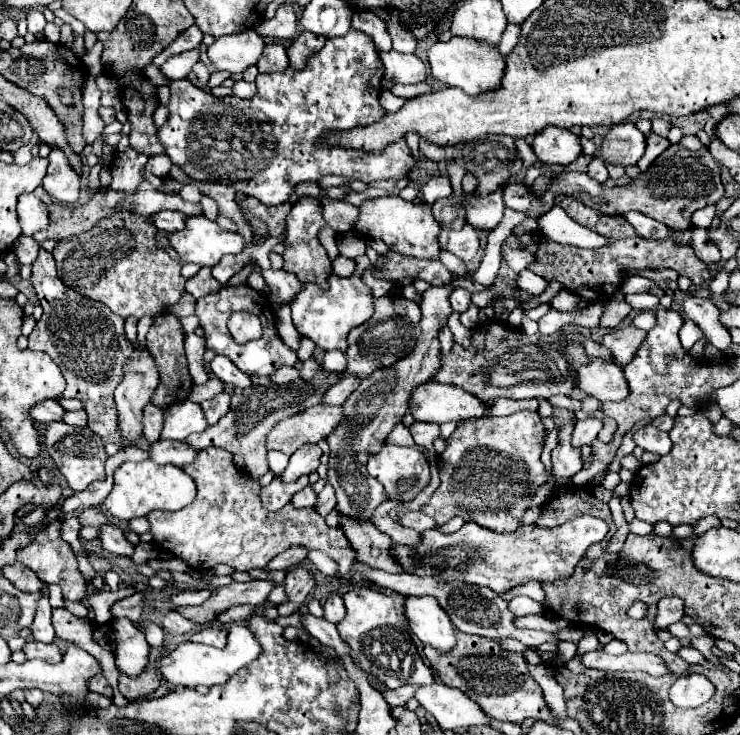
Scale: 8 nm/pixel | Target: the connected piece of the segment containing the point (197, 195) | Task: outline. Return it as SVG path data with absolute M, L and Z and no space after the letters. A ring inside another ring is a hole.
M194 183L184 185L184 189L180 189L178 195L180 195L184 201L190 201L190 203L200 203L200 199L204 197L204 193L202 193Z

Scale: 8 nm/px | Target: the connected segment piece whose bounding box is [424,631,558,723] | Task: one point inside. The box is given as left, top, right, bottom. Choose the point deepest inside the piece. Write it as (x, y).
(497, 680)

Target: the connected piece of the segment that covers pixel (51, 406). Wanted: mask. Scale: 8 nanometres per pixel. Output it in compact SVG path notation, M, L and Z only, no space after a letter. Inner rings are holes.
M54 399L40 401L30 407L30 417L36 419L38 423L50 423L50 421L60 421L64 415L64 409L58 405Z

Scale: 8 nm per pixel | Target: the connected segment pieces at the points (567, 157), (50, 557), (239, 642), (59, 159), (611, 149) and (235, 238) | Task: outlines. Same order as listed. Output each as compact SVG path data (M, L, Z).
M546 127L536 133L530 141L530 147L538 161L546 165L568 165L582 153L578 135L558 127Z
M56 519L52 523L48 523L44 529L40 529L32 541L26 547L20 547L16 551L16 557L22 565L28 565L44 583L56 583L62 587L62 593L66 599L84 599L86 597L86 581L82 577L82 573L78 571L78 561L76 555L72 551L72 547L60 537L60 525L62 521Z
M232 623L232 625L228 625L228 643L224 649L216 649L216 647L208 647L208 645L192 643L192 641L180 643L172 653L162 657L160 673L172 685L184 685L184 687L206 685L206 687L212 687L212 685L222 685L232 675L236 675L240 669L248 667L254 659L258 659L260 653L262 653L262 645L258 643L256 635L250 633L250 629L246 625Z
M52 149L50 155L48 173L42 181L42 187L50 193L50 197L58 203L74 203L80 195L80 175L70 165L68 157L60 149Z
M618 123L612 125L608 135L602 139L600 157L606 163L630 167L636 165L638 159L644 155L646 137L634 123Z
M188 217L186 229L170 235L170 245L182 261L214 267L228 253L242 253L244 237L234 231L220 229L206 217Z

